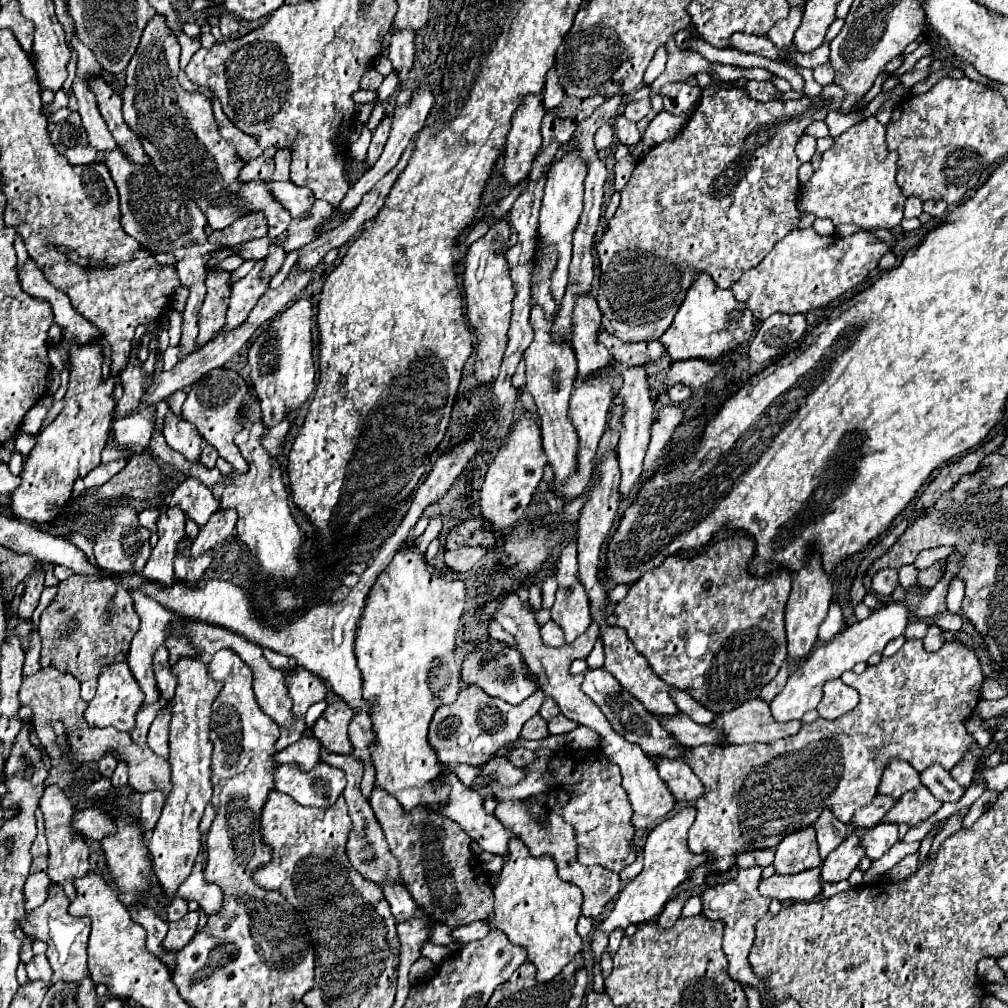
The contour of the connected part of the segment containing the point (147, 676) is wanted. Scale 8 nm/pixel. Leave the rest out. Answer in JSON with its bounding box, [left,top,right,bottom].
[128,590,174,708]

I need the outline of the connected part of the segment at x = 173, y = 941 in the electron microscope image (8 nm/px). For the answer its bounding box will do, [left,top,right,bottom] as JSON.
[164,910,200,950]

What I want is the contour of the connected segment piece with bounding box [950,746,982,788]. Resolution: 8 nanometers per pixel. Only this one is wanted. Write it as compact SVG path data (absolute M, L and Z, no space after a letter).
M974 746L974 748L964 756L964 760L958 762L958 764L950 770L952 778L954 778L958 784L964 784L964 788L968 788L968 786L972 784L974 766L976 766L976 760L980 760L980 756L982 756L982 750L980 750L978 746Z

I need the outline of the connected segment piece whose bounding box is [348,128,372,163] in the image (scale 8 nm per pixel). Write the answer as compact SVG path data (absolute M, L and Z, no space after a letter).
M364 128L362 130L362 136L356 140L356 142L352 142L350 146L348 146L348 150L354 162L364 162L368 150L368 144L370 144L370 132Z

